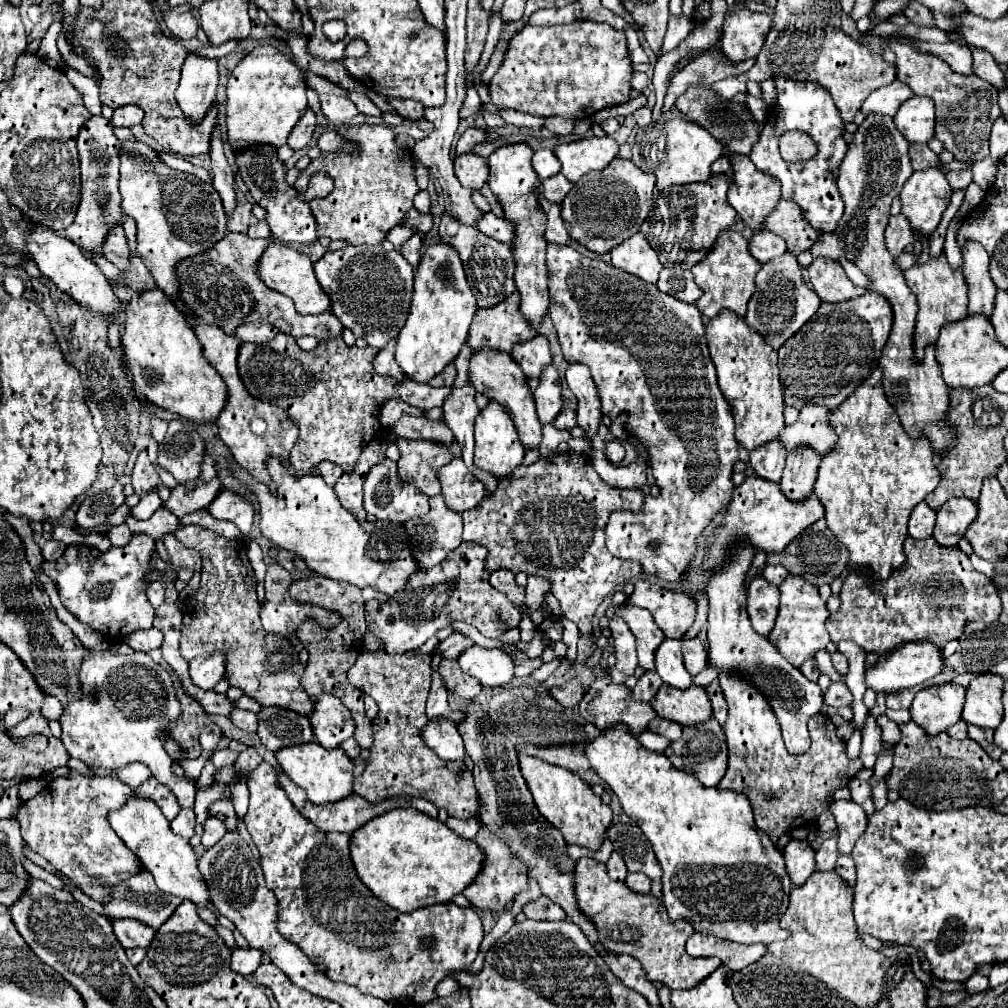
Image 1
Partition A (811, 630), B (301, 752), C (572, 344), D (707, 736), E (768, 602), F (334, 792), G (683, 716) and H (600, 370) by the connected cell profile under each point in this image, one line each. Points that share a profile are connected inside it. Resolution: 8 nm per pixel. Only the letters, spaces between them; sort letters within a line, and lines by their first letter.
A
B F
C H
D
E
G

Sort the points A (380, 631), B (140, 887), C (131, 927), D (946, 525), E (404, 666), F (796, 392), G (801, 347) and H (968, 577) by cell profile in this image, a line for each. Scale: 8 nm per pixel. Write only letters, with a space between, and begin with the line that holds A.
A
B
C
D
E
F G
H

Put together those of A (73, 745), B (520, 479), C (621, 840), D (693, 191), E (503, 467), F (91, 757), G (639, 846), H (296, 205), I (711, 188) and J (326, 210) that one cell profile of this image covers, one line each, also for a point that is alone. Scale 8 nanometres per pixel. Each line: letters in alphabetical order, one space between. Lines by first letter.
A F
B
C G
D I
E
H
J

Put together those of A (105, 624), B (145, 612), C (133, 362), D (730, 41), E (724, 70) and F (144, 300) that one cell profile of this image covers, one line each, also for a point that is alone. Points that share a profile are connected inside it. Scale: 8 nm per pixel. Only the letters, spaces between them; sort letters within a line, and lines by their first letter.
A B
C F
D
E

